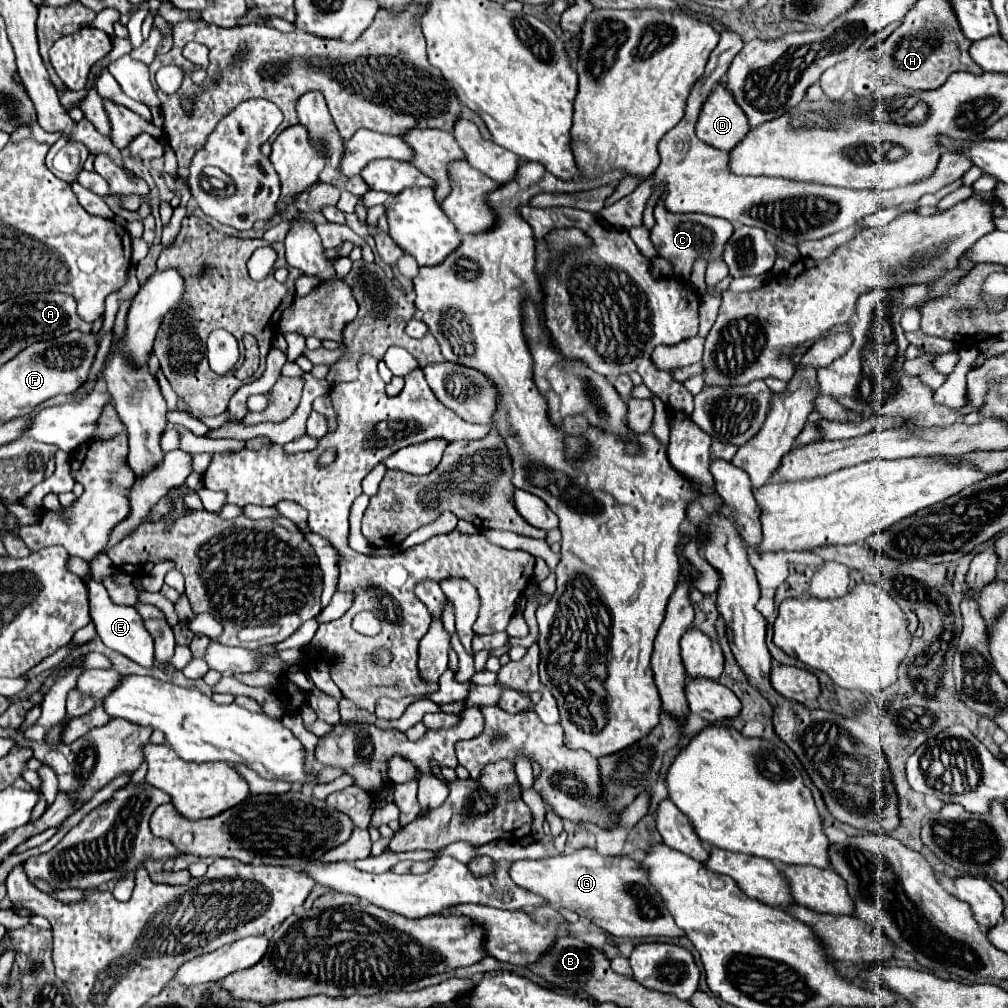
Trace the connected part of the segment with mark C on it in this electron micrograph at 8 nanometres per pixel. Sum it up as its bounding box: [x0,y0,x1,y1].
[651,202,733,280]

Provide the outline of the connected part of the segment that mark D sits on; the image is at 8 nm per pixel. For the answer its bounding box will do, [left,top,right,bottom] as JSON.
[697,84,749,150]

